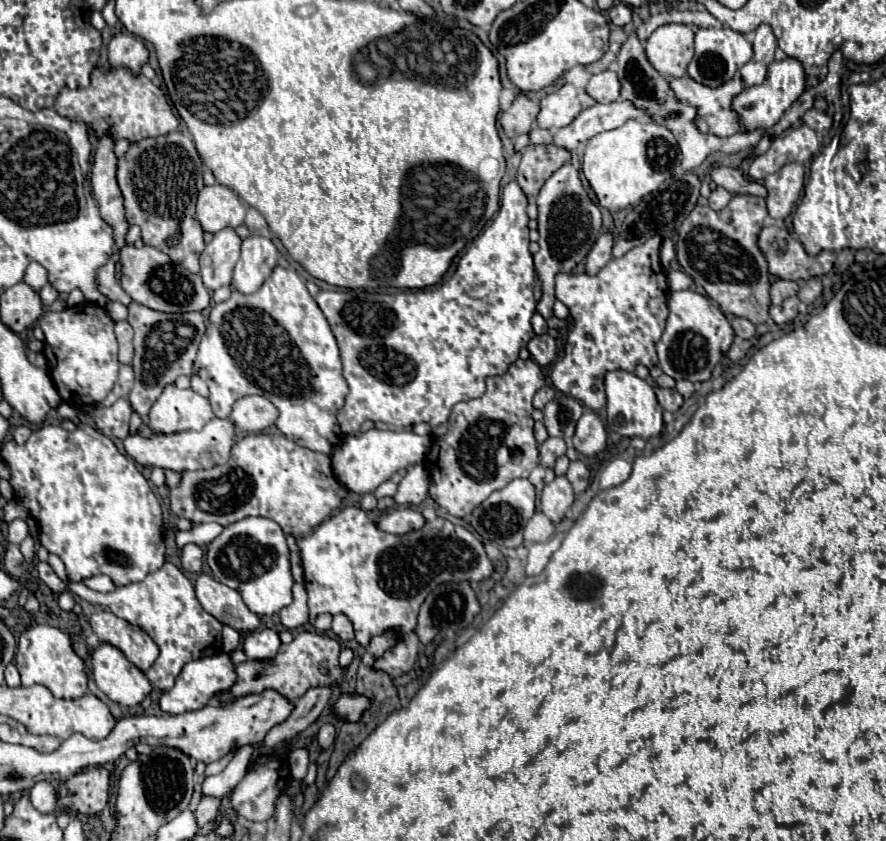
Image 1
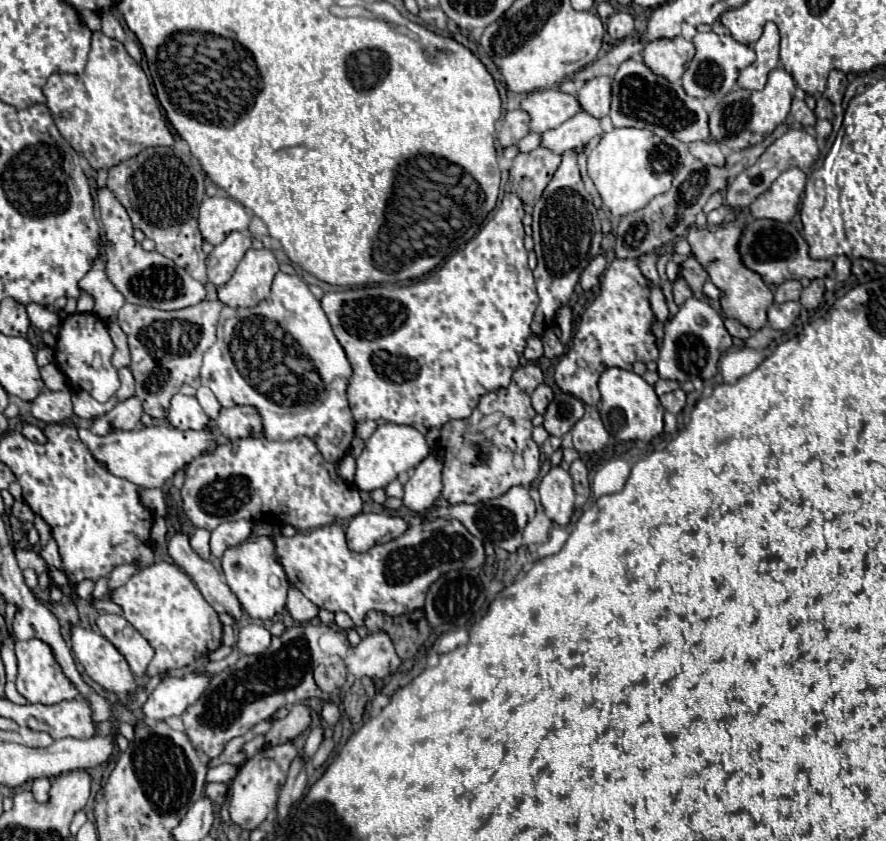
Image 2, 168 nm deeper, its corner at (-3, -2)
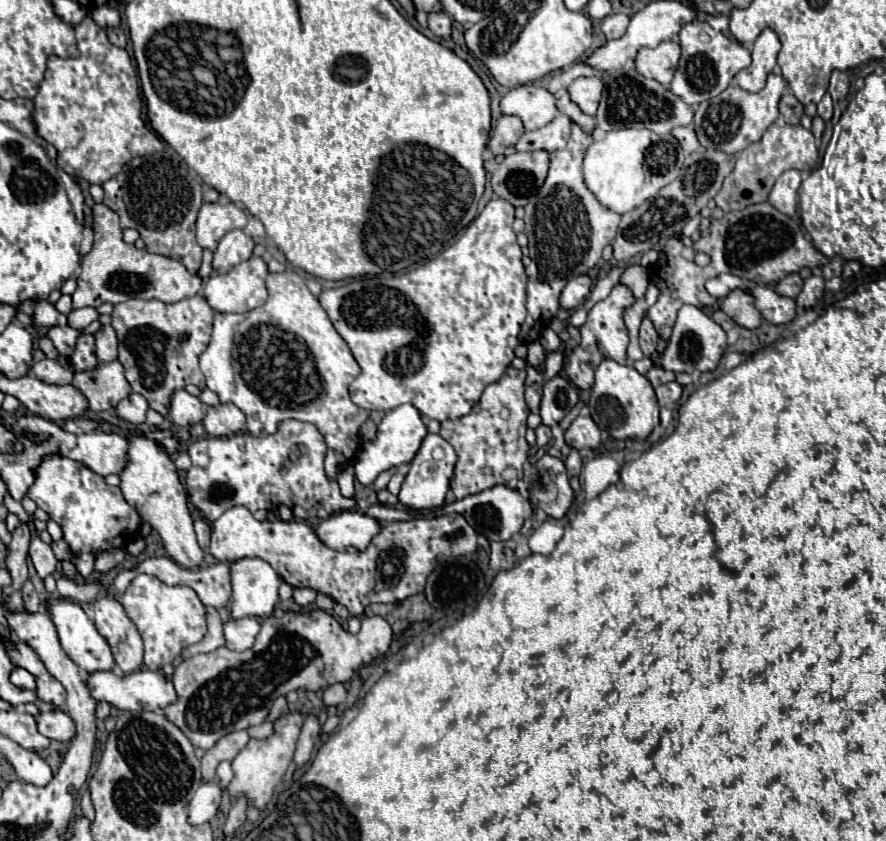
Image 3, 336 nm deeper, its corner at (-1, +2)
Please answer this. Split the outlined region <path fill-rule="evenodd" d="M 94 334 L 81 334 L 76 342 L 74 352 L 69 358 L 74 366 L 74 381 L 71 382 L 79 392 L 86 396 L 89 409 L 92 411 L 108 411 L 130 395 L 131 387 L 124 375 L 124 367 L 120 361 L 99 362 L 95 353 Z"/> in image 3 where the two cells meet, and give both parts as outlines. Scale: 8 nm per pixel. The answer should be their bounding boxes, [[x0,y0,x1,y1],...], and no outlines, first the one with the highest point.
[[69,334,98,372],[71,361,131,411]]

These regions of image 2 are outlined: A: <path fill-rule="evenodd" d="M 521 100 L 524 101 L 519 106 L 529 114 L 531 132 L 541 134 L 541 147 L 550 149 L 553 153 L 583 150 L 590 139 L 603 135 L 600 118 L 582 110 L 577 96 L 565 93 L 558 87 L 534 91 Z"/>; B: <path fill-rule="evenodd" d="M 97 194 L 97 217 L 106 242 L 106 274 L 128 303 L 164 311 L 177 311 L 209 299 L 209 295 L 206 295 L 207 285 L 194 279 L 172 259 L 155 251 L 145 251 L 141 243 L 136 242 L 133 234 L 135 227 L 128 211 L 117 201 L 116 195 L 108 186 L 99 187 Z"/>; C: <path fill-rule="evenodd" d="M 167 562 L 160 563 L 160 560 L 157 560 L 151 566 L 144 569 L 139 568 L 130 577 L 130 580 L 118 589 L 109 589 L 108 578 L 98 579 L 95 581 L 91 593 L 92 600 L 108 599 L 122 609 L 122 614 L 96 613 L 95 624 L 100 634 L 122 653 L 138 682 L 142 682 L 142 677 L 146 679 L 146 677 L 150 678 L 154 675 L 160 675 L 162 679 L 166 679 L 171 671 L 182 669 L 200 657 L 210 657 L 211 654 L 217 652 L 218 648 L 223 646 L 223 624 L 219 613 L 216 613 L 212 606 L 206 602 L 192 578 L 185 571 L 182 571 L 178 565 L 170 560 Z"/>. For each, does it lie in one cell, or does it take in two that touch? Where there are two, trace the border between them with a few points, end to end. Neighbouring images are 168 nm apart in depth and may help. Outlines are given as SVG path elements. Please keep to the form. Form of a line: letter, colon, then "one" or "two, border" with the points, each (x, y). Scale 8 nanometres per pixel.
A: two, border (583, 110), (576, 112), (558, 126), (548, 129), (541, 134)
B: one
C: two, border (120, 614), (147, 640), (154, 651), (153, 657), (147, 665), (147, 676)

